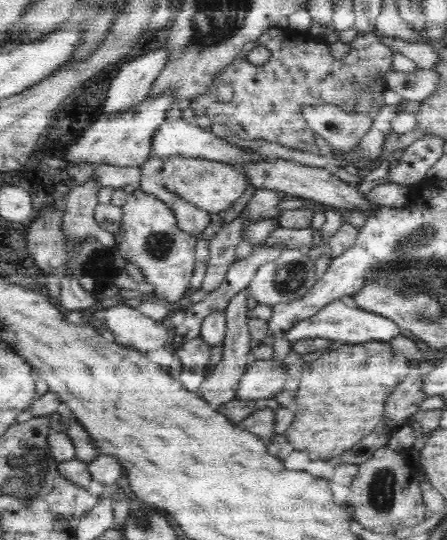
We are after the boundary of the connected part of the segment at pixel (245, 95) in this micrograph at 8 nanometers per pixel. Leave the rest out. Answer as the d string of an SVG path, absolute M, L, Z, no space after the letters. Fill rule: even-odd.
M269 28L257 39L247 42L242 52L216 77L208 90L191 99L190 107L195 115L206 115L211 121L223 124L227 132L232 131L234 139L265 139L297 151L315 152L315 133L306 125L302 106L335 104L343 111L358 113L356 89L375 82L379 86L385 85L384 73L393 70L393 52L373 32L359 32L350 44L347 55L335 59L326 41L318 39L295 43L282 28ZM259 45L271 52L269 60L261 66L251 64L246 56ZM222 81L233 85L231 101L221 101L217 97L217 87Z

